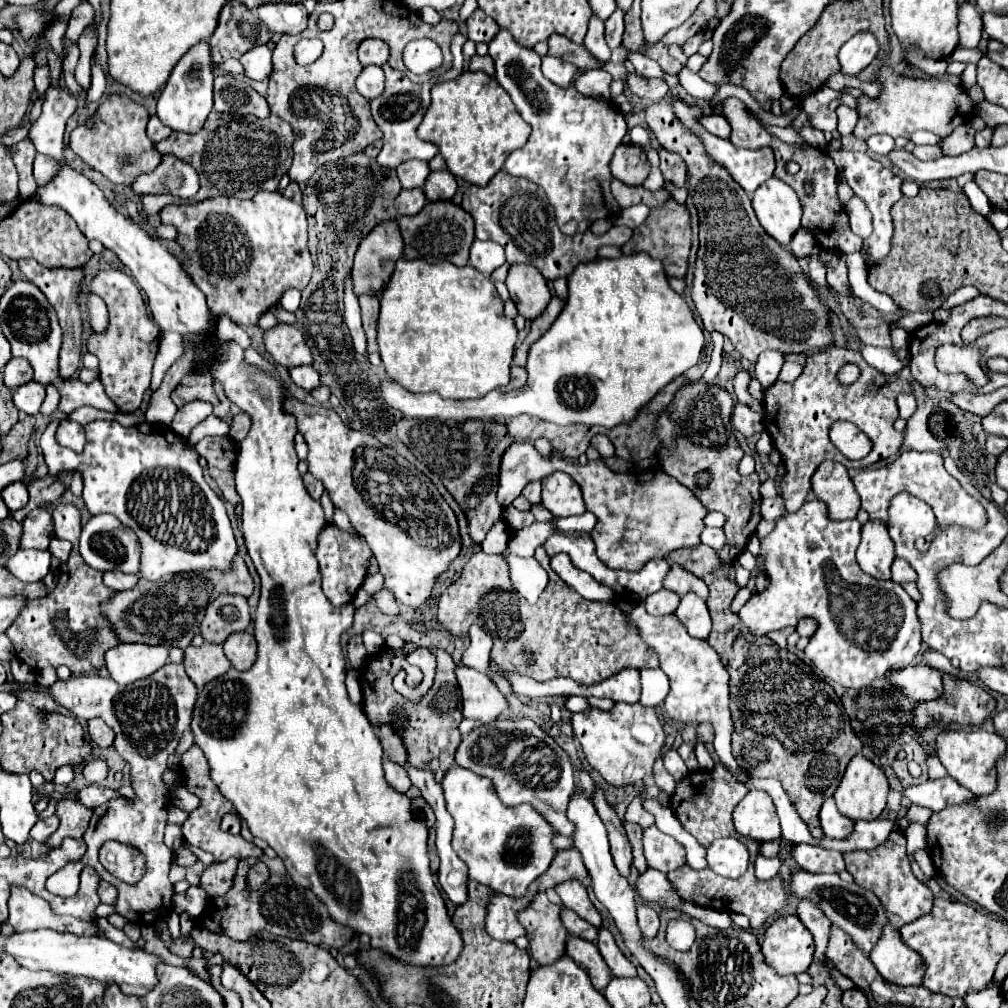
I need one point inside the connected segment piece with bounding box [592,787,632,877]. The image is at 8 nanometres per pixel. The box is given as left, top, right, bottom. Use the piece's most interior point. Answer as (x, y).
(619, 847)

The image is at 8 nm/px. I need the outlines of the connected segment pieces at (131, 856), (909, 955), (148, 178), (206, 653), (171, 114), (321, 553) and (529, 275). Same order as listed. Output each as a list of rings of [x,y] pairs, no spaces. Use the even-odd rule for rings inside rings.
[[[108,841],[100,849],[100,863],[104,865],[110,875],[124,883],[136,883],[144,875],[144,857],[138,849],[118,843],[118,841]]]
[[[890,923],[884,927],[878,945],[870,953],[870,961],[878,973],[894,985],[920,985],[924,975],[920,955],[902,943],[898,929]]]
[[[166,155],[152,173],[140,175],[130,189],[140,197],[148,193],[172,193],[176,197],[190,199],[198,191],[198,175],[188,163]]]
[[[204,643],[200,647],[188,645],[184,649],[184,667],[186,675],[194,681],[196,687],[222,677],[230,669],[230,661],[222,653],[222,645]]]
[[[208,39],[196,43],[188,53],[174,65],[166,87],[158,97],[158,117],[172,131],[196,133],[202,129],[208,113],[212,111],[212,83],[214,83],[214,63],[208,47]]]
[[[328,523],[324,527],[324,531],[320,533],[316,559],[318,559],[318,565],[320,565],[322,589],[324,589],[324,595],[336,607],[344,605],[344,603],[350,603],[354,599],[356,589],[360,587],[362,579],[366,577],[366,565],[368,565],[370,555],[372,555],[372,551],[368,549],[368,545],[364,541],[352,539],[348,533],[342,533],[334,523]]]
[[[510,265],[506,287],[518,313],[528,321],[542,315],[552,299],[546,279],[532,265]]]

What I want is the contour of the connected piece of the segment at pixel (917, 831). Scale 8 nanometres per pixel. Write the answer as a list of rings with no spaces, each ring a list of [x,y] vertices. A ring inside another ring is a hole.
[[[918,823],[908,825],[906,839],[908,839],[908,855],[914,855],[916,849],[926,849],[926,827]]]

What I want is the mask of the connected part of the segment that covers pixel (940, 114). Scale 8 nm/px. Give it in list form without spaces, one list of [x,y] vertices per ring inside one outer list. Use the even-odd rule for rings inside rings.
[[[882,69],[878,73],[878,79],[882,81],[882,95],[876,99],[870,99],[862,95],[858,99],[858,113],[860,119],[854,127],[854,135],[860,139],[868,139],[874,133],[886,133],[890,137],[906,137],[910,139],[914,131],[928,129],[940,137],[948,137],[954,129],[950,121],[958,115],[960,105],[960,119],[968,121],[972,115],[972,101],[964,93],[962,87],[950,83],[950,81],[938,81],[938,79],[910,79],[898,73],[892,73],[888,69]]]

